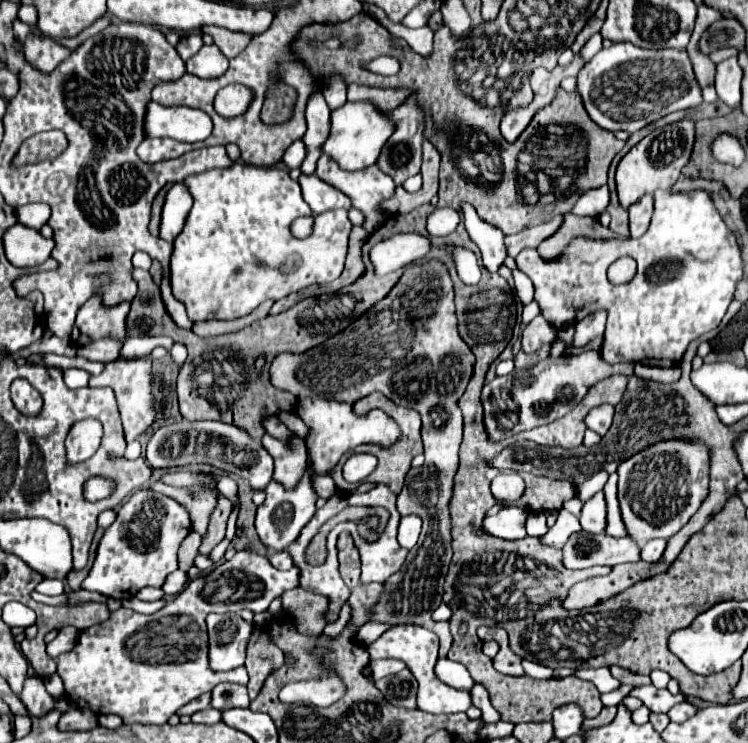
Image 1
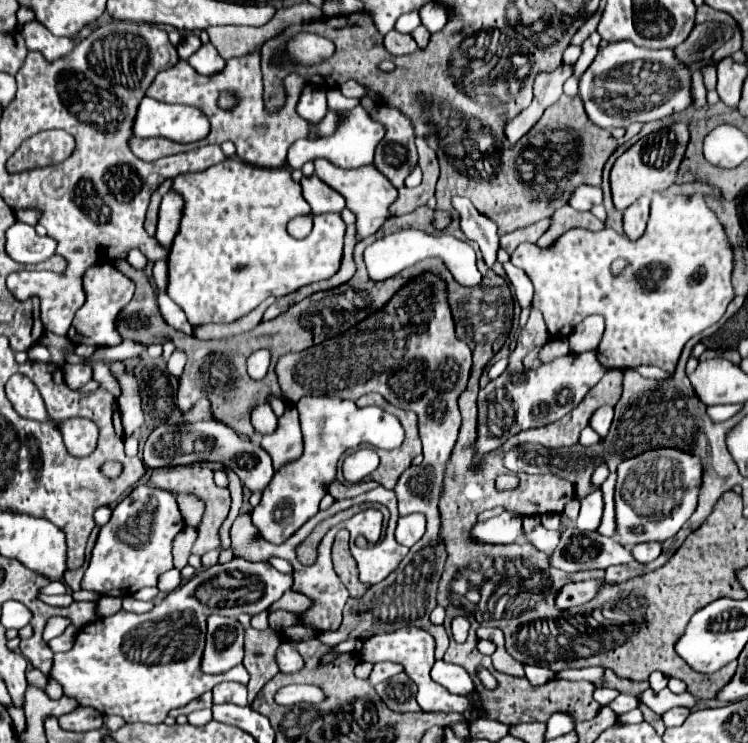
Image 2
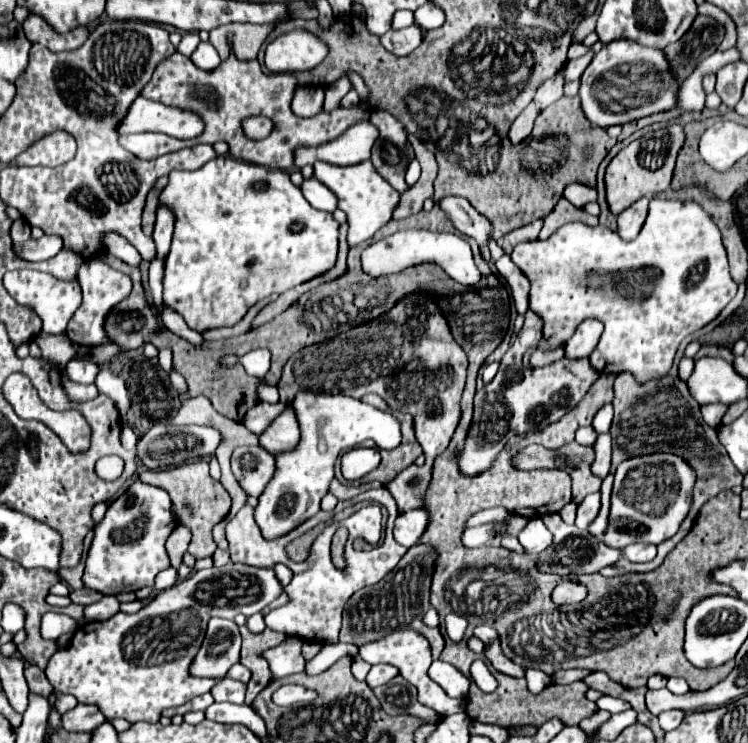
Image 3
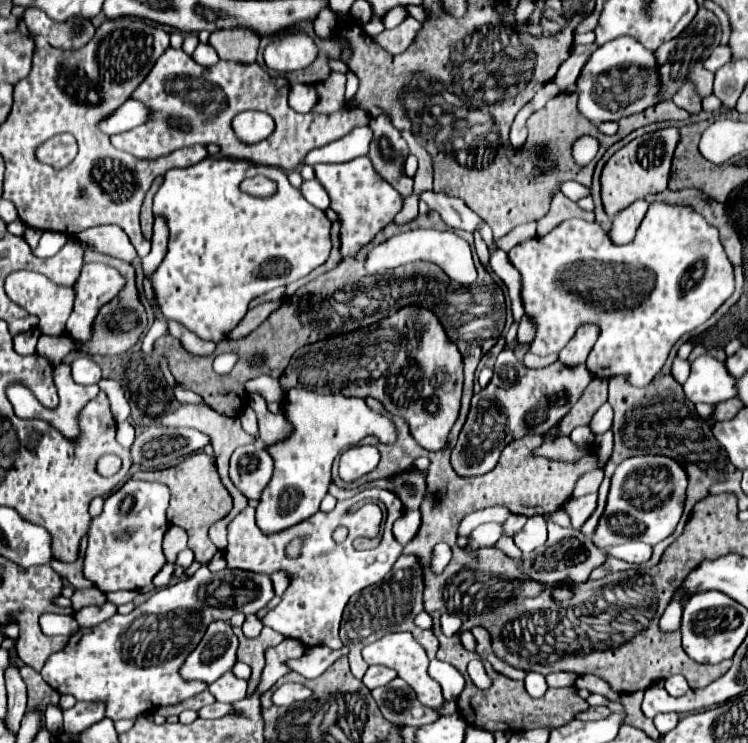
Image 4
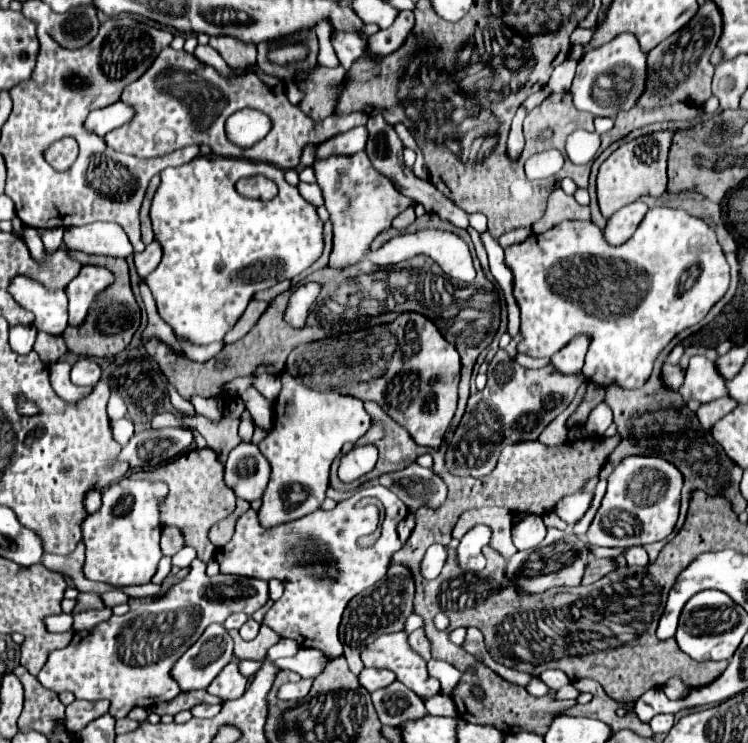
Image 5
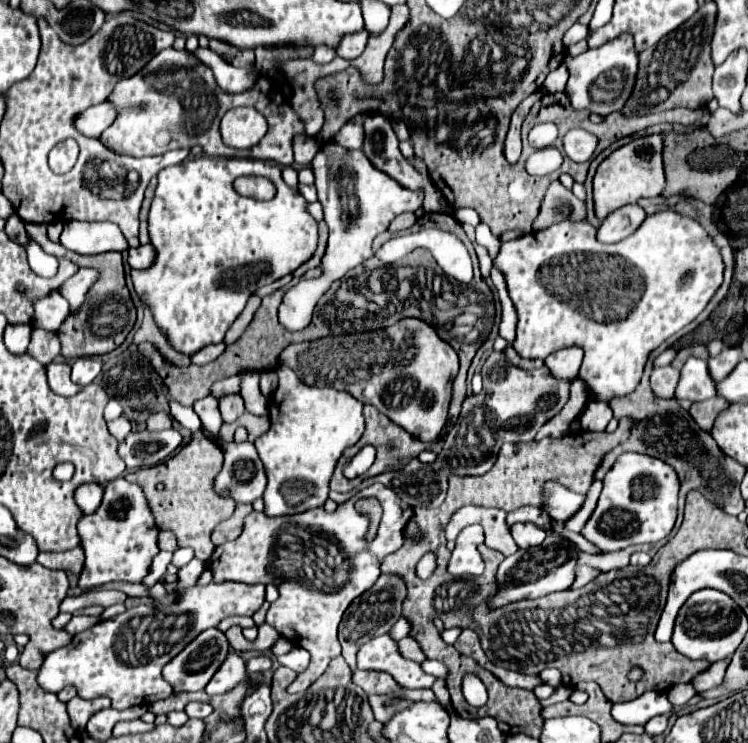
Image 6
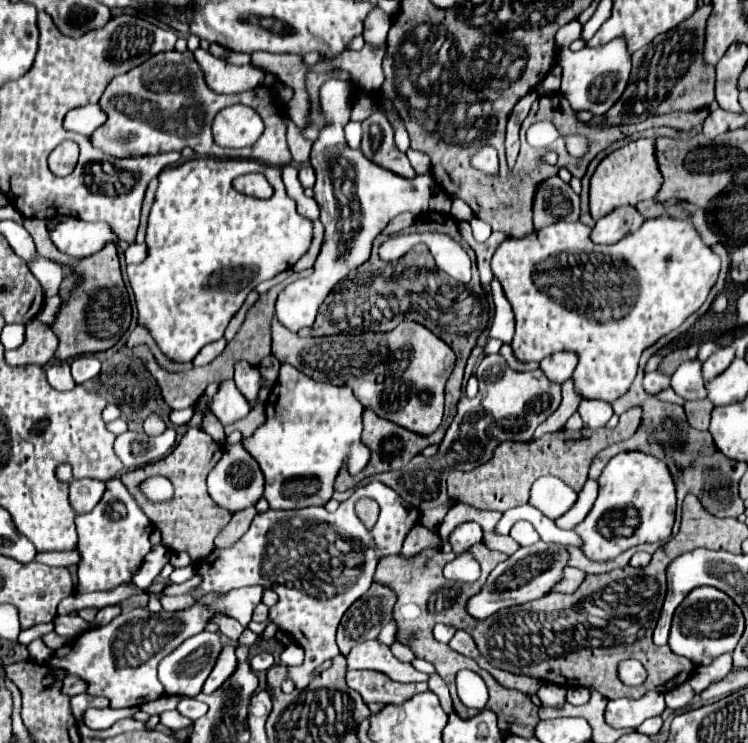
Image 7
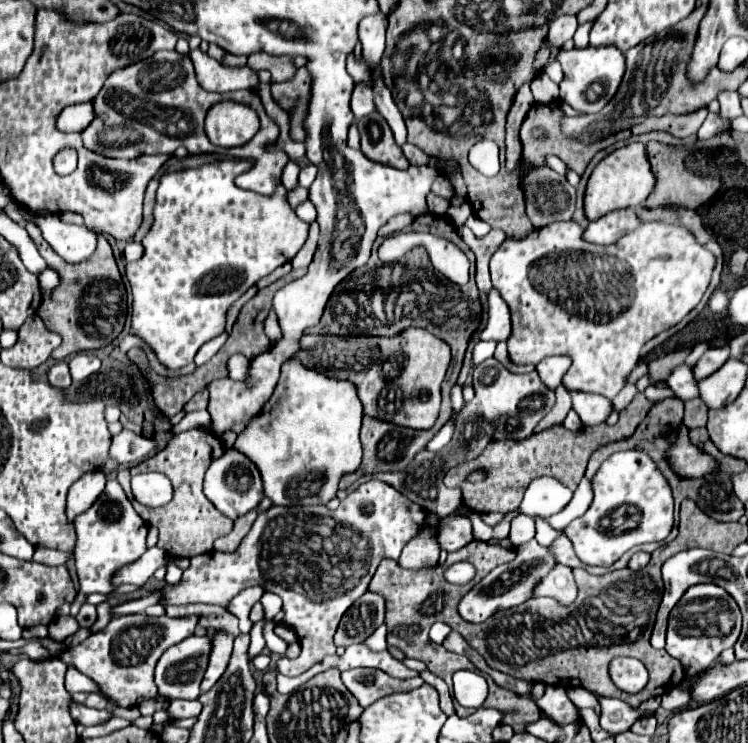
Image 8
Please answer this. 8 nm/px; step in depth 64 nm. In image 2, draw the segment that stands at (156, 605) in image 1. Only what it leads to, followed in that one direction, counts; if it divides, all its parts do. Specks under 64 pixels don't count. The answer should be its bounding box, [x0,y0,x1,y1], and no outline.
[122,596,154,612]

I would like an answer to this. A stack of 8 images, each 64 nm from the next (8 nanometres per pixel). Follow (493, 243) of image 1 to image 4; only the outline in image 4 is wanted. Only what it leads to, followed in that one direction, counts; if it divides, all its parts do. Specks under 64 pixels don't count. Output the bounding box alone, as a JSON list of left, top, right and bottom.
[420,190,480,232]

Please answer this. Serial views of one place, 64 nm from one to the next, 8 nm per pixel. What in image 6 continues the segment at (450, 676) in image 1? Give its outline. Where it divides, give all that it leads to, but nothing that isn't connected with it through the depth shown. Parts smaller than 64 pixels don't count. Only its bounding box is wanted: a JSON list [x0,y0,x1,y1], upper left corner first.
[420,660,446,676]

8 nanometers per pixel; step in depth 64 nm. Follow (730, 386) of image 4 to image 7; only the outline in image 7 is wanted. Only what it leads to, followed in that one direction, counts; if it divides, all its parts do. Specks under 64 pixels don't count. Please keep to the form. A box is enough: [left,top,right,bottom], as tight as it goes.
[670,360,706,400]

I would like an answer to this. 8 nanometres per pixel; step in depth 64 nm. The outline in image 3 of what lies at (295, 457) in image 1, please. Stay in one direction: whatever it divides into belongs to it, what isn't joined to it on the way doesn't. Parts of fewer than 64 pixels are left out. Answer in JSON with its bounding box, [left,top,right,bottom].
[260,406,300,454]

